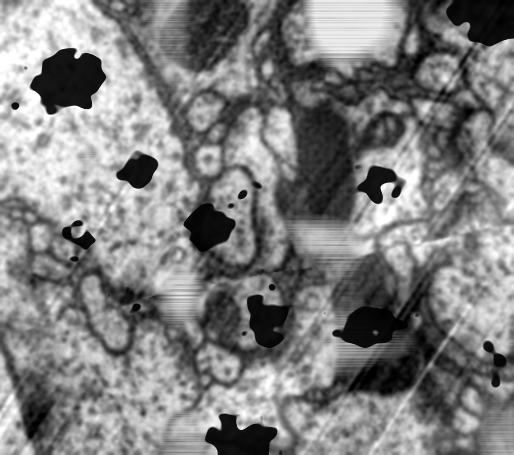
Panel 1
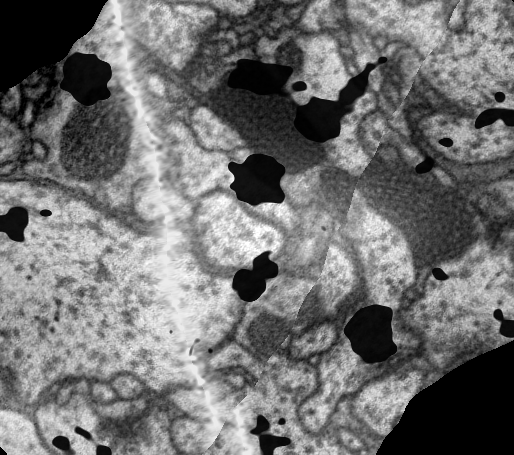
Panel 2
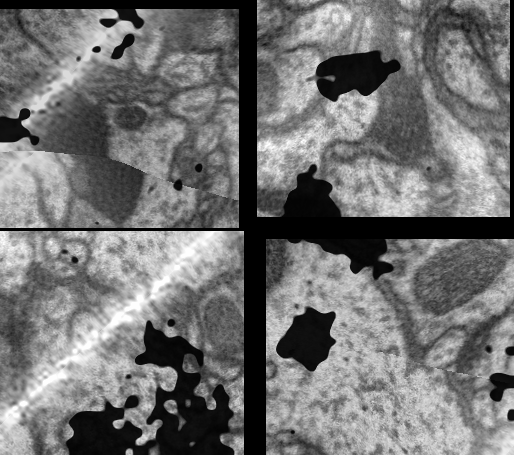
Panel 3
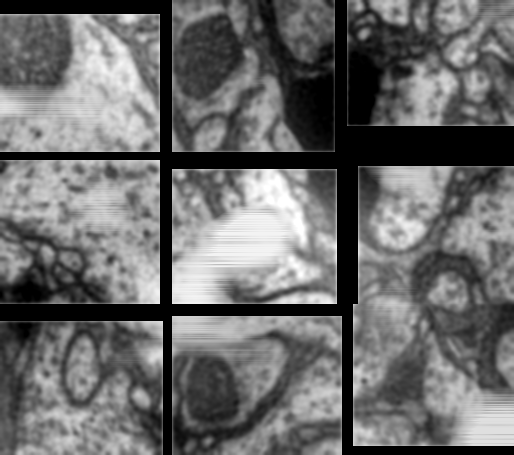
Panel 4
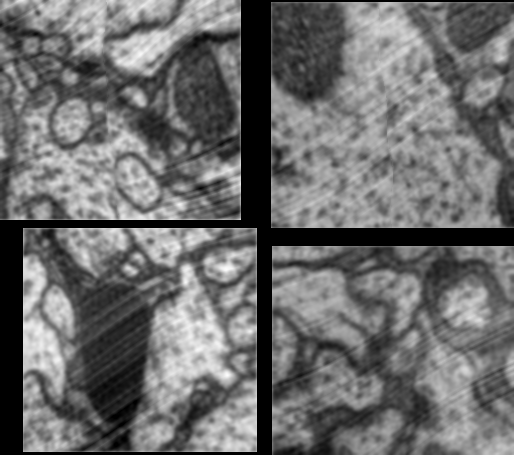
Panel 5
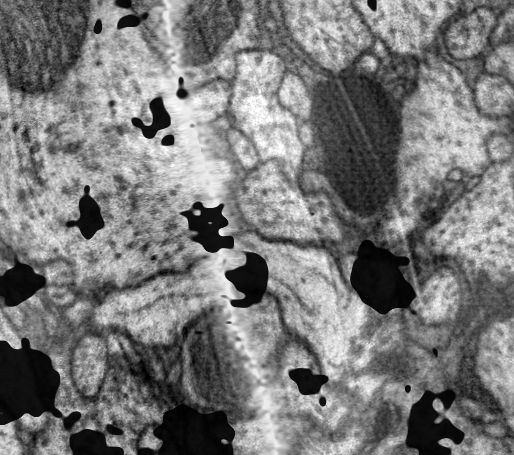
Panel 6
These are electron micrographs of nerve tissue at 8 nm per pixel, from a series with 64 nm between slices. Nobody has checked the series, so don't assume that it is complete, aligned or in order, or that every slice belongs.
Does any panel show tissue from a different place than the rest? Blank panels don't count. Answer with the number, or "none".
none

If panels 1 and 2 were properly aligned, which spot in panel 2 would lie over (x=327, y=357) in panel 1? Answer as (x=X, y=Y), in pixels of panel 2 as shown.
(x=396, y=261)

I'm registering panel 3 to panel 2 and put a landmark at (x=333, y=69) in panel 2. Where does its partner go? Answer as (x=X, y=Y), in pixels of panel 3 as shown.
(x=159, y=154)

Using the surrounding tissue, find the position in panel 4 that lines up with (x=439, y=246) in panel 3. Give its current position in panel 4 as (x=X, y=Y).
(x=191, y=17)

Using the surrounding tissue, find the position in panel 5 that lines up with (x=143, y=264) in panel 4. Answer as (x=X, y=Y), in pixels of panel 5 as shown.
(x=429, y=223)

